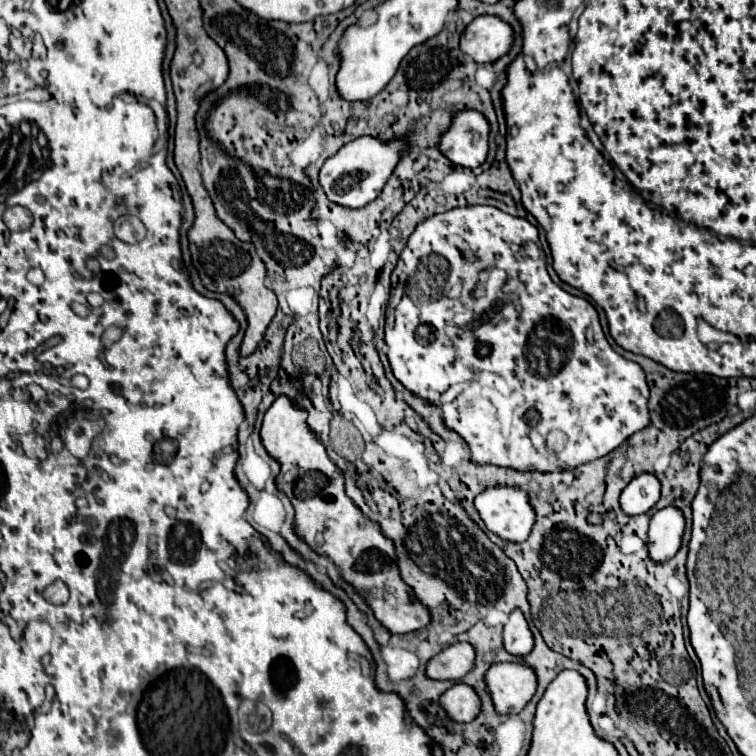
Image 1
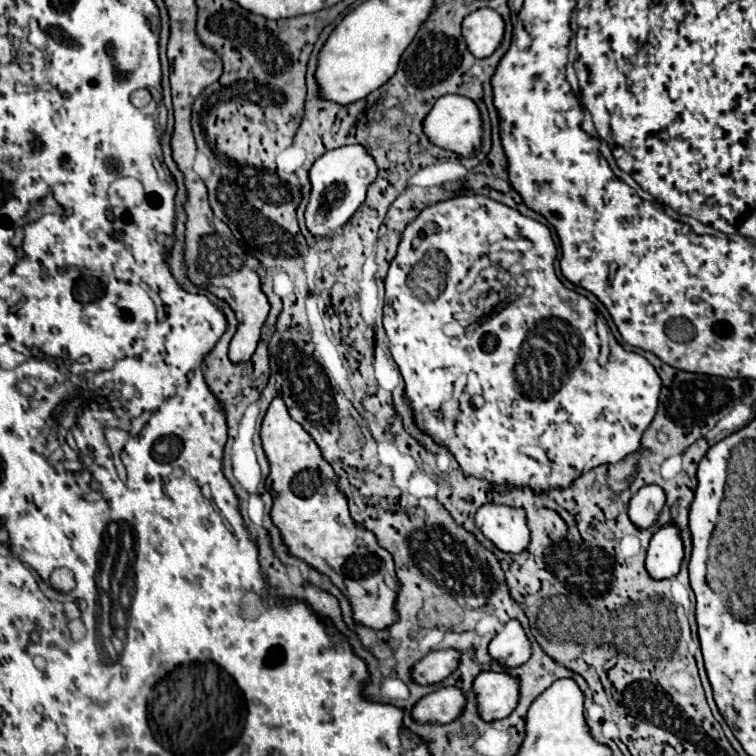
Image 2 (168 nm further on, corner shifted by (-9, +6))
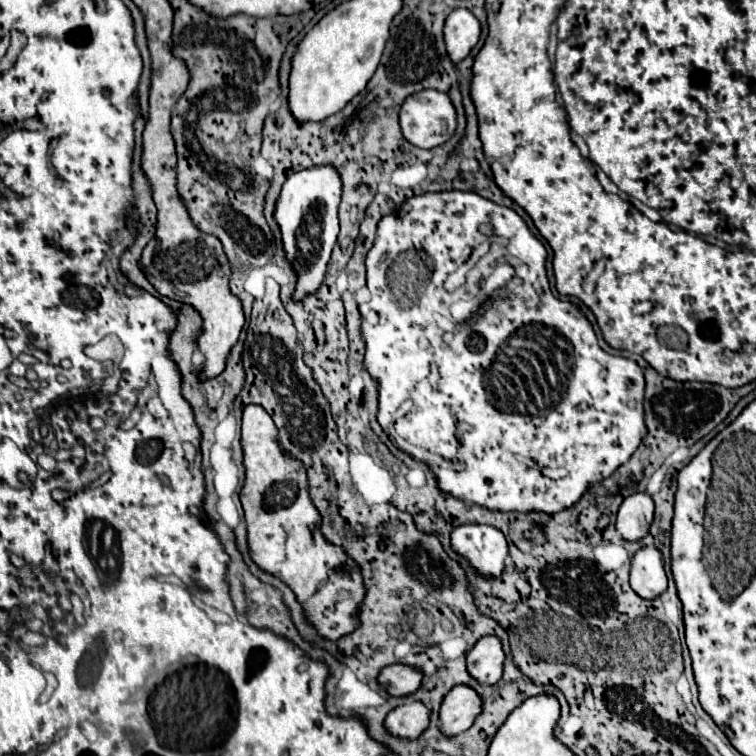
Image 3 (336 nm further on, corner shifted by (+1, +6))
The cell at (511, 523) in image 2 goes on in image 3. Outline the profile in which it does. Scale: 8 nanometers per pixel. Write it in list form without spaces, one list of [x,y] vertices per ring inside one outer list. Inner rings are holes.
[[[462,524],[454,528],[450,548],[464,556],[482,578],[498,578],[508,556],[504,534],[486,524]]]

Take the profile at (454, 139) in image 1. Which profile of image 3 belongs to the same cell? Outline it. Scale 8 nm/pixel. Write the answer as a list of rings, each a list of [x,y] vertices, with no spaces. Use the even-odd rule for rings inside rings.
[[[420,90],[418,94],[412,94],[406,98],[406,102],[400,108],[398,114],[402,136],[418,148],[436,148],[444,144],[456,130],[456,110],[450,102],[450,98],[444,92],[438,90]]]

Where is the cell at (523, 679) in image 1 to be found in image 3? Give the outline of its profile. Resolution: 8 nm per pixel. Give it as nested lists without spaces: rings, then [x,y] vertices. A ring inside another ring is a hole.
[[[456,686],[442,700],[438,728],[444,736],[456,736],[472,726],[480,710],[482,710],[480,696],[468,686]]]

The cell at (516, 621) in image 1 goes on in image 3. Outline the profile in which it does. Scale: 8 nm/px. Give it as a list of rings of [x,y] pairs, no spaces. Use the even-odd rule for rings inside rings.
[[[484,636],[466,654],[466,670],[480,684],[494,684],[502,678],[504,652],[496,636]]]

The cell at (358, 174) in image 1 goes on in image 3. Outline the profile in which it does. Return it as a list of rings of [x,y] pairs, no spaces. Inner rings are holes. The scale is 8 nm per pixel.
[[[332,166],[308,168],[292,174],[278,196],[274,208],[274,220],[282,234],[284,256],[294,268],[298,280],[292,292],[294,302],[302,302],[306,296],[316,294],[324,282],[326,264],[338,236],[338,204],[340,204],[342,182]]]

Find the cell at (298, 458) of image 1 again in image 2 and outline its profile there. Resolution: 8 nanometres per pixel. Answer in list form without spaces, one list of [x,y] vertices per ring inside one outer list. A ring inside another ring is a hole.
[[[282,398],[272,400],[264,416],[260,436],[262,436],[264,452],[270,462],[270,476],[266,484],[276,494],[272,506],[272,520],[280,528],[284,544],[288,546],[290,554],[308,562],[322,574],[330,576],[330,580],[350,598],[356,622],[362,622],[364,626],[374,630],[384,630],[386,626],[392,626],[392,622],[400,618],[396,614],[396,594],[400,592],[400,580],[396,578],[394,558],[386,548],[380,548],[374,532],[370,532],[350,516],[348,498],[338,488],[338,478],[334,468],[328,464],[328,460],[324,460],[314,438],[288,414],[288,408],[284,406]]]

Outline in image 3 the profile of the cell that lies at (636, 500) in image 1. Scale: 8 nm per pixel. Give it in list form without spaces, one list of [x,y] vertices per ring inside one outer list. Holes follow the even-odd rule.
[[[632,494],[628,496],[620,510],[618,510],[618,520],[616,520],[616,530],[620,536],[628,542],[638,542],[642,540],[652,524],[654,518],[654,502],[648,494]]]

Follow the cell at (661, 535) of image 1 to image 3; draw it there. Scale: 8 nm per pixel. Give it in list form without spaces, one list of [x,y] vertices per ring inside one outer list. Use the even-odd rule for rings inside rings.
[[[640,548],[634,554],[630,568],[630,586],[644,600],[654,600],[666,590],[668,578],[662,566],[662,556],[656,548]]]

